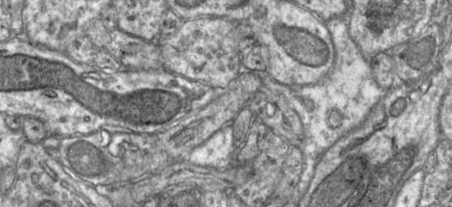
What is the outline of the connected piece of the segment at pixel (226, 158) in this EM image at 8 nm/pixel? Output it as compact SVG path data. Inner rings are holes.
M228 123L180 159L194 165L226 169L236 162L234 158L233 127Z

